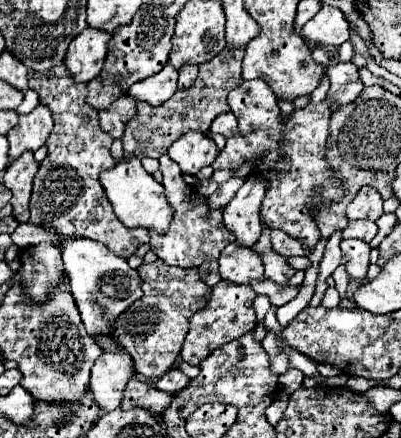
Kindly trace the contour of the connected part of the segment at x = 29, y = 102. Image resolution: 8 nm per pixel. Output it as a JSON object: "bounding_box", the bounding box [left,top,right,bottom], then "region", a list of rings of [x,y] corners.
{"bounding_box":[16,89,38,113],"region":[[[28,89],[28,91],[24,93],[22,105],[20,105],[16,111],[18,111],[18,113],[30,113],[30,109],[34,109],[36,105],[38,105],[38,93],[32,91],[32,89]]]}

